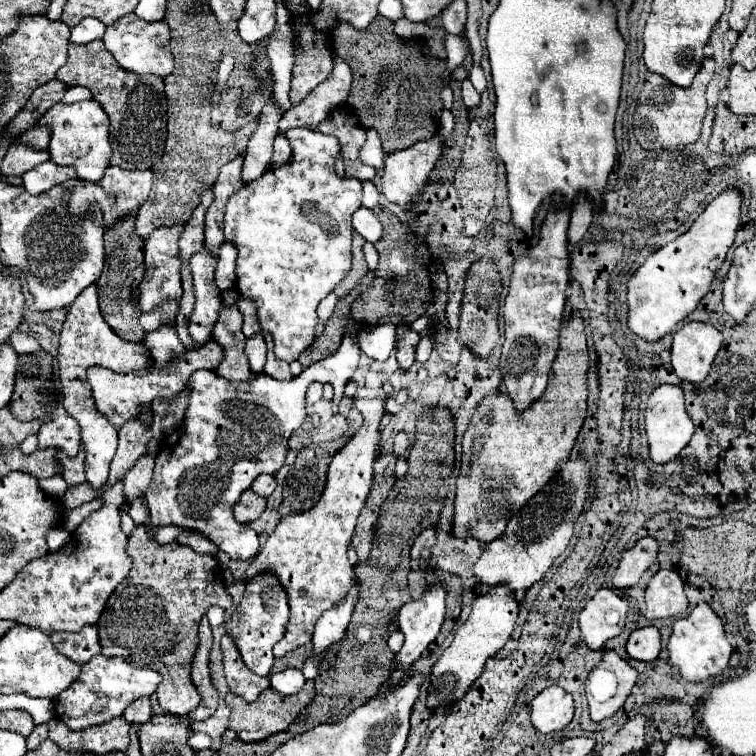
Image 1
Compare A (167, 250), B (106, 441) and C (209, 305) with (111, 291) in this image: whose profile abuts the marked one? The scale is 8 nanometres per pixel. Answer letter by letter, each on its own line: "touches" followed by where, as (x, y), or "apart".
A: touches (142, 276)
B: touches (107, 323)
C: apart

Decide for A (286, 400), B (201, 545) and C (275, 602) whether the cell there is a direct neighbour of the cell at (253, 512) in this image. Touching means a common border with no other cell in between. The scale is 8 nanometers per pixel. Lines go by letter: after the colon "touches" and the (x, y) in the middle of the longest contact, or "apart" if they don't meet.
A: touches (234, 506)
B: apart
C: apart

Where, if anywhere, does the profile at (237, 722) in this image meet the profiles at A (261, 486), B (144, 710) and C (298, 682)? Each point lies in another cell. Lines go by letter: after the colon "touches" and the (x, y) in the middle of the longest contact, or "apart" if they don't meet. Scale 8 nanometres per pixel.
A: apart
B: apart
C: touches (287, 694)

